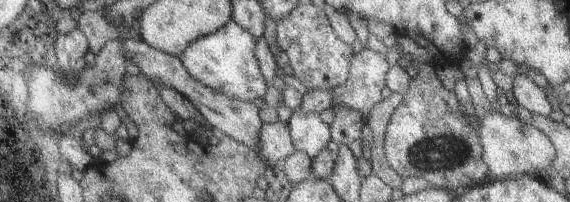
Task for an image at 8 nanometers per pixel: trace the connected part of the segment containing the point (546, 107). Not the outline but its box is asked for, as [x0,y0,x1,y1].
[511,74,552,117]

